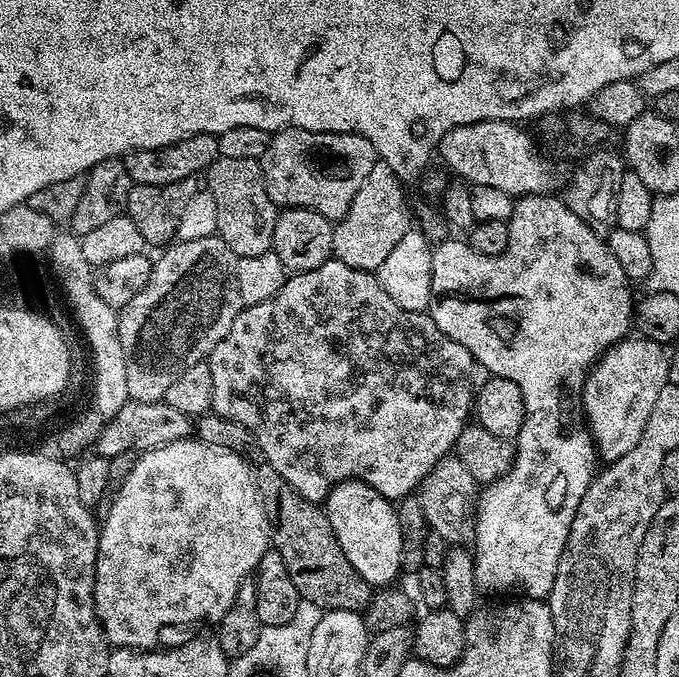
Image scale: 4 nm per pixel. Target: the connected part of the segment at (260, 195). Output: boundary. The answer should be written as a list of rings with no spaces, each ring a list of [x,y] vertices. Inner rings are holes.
[[[220,155],[206,173],[207,191],[218,202],[218,226],[216,231],[221,240],[230,246],[237,258],[266,254],[272,251],[274,226],[278,205],[266,194],[264,169],[261,161],[250,158],[226,158]]]

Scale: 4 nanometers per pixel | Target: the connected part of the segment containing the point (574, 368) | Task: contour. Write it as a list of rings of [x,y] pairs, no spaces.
[[[556,194],[542,196],[522,196],[512,205],[512,217],[507,220],[510,242],[506,250],[497,256],[478,254],[478,250],[469,248],[463,239],[452,241],[444,240],[432,249],[432,293],[428,303],[428,317],[446,334],[446,338],[454,338],[458,346],[466,346],[472,355],[473,361],[482,363],[494,376],[510,378],[518,382],[518,390],[522,390],[522,398],[526,406],[526,414],[522,422],[522,430],[516,435],[514,447],[516,456],[512,460],[512,468],[502,478],[493,484],[483,485],[476,502],[476,539],[474,541],[474,574],[476,584],[485,593],[488,592],[516,592],[521,597],[530,600],[544,600],[554,586],[554,578],[558,574],[558,562],[564,553],[564,547],[570,534],[570,526],[574,522],[574,514],[592,484],[592,477],[598,471],[598,453],[596,445],[592,443],[592,434],[582,415],[581,396],[584,387],[584,378],[588,375],[593,364],[603,356],[608,348],[612,348],[620,340],[629,335],[628,327],[634,324],[634,295],[633,285],[626,274],[622,274],[622,266],[614,254],[610,254],[608,241],[599,232],[595,232],[570,206]]]

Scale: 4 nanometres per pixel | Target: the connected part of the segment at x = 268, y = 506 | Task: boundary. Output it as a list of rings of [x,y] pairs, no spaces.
[[[205,414],[195,421],[194,436],[203,444],[230,450],[248,463],[256,492],[260,495],[260,505],[268,519],[271,547],[282,554],[282,562],[286,562],[286,570],[290,570],[290,579],[300,592],[301,600],[314,602],[314,606],[322,610],[360,612],[367,609],[374,589],[364,581],[362,574],[358,574],[358,570],[354,570],[354,566],[350,566],[346,554],[342,554],[342,546],[338,546],[338,538],[334,538],[327,512],[320,504],[302,498],[302,494],[295,492],[290,482],[268,464],[250,430],[238,426],[238,422],[230,422],[230,418]]]

